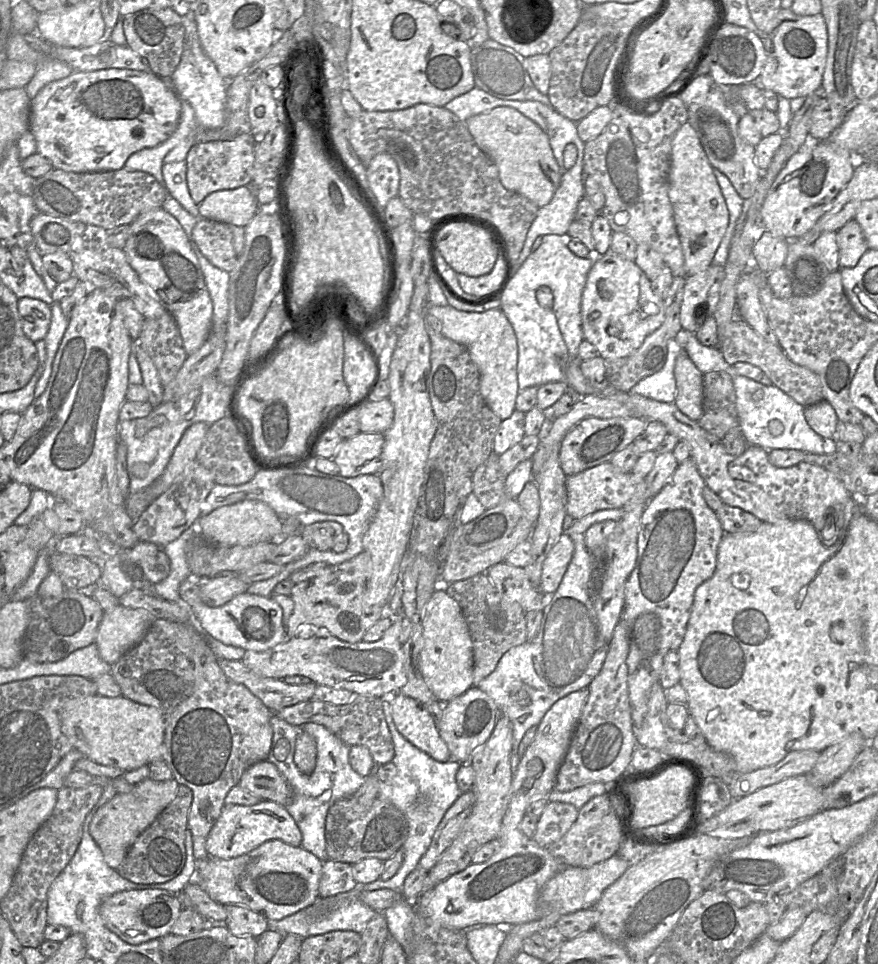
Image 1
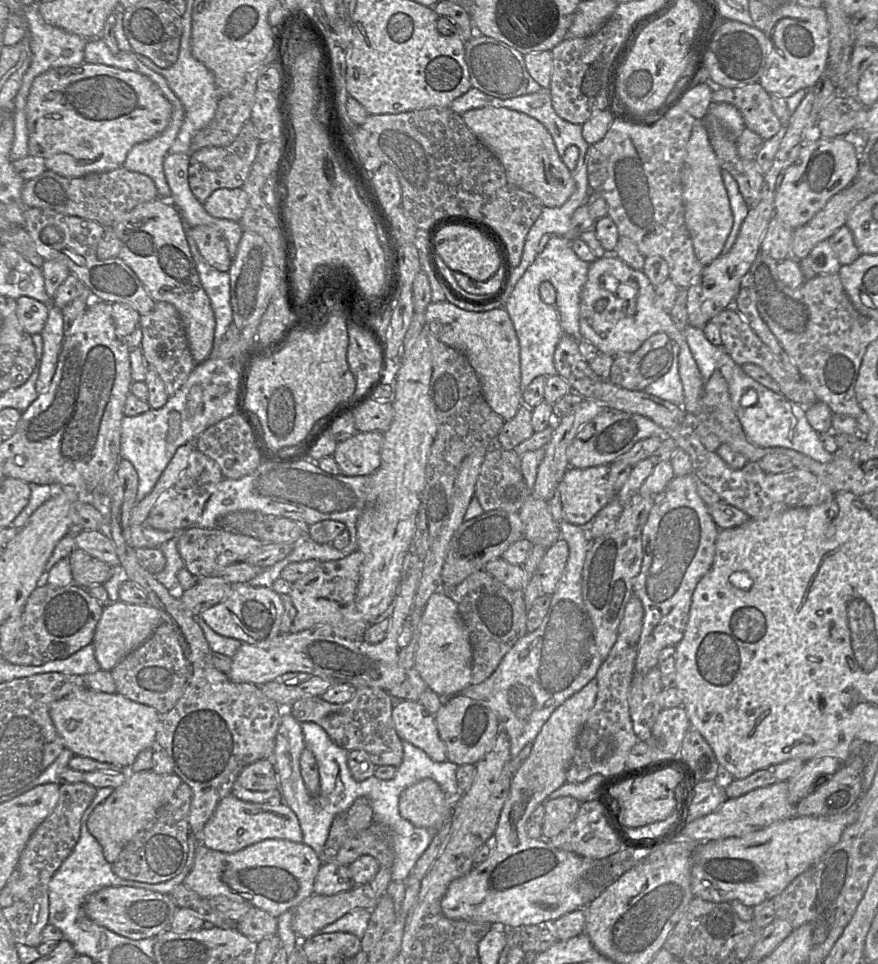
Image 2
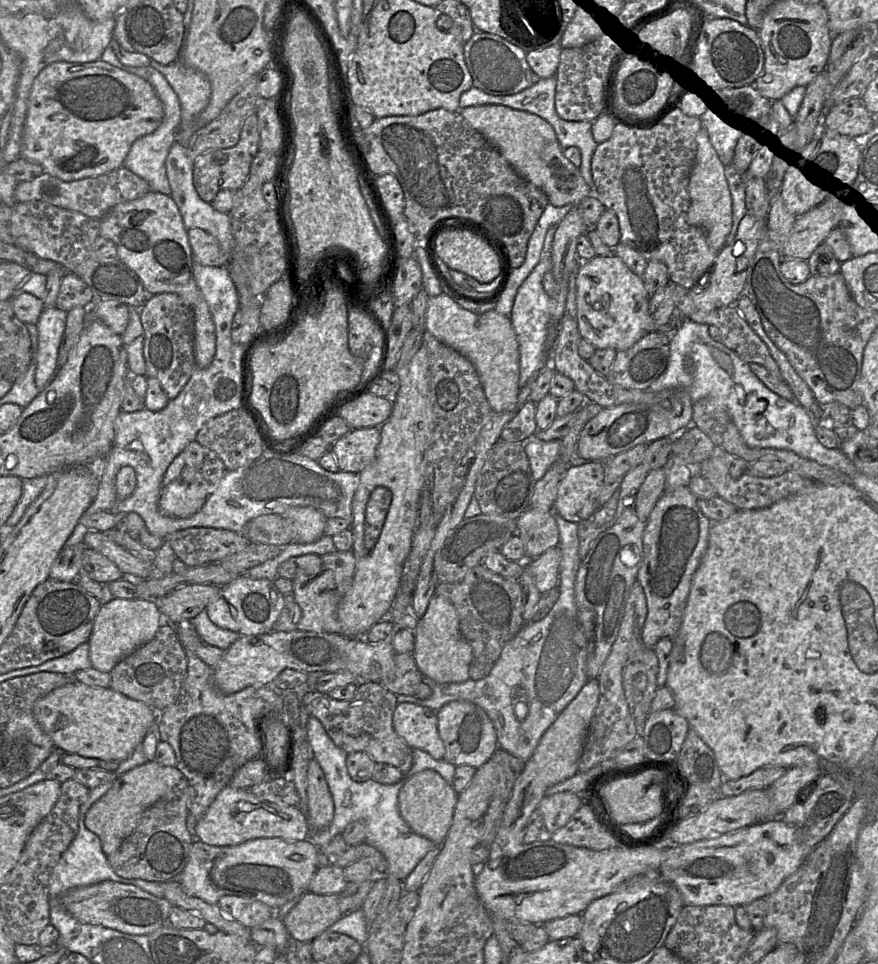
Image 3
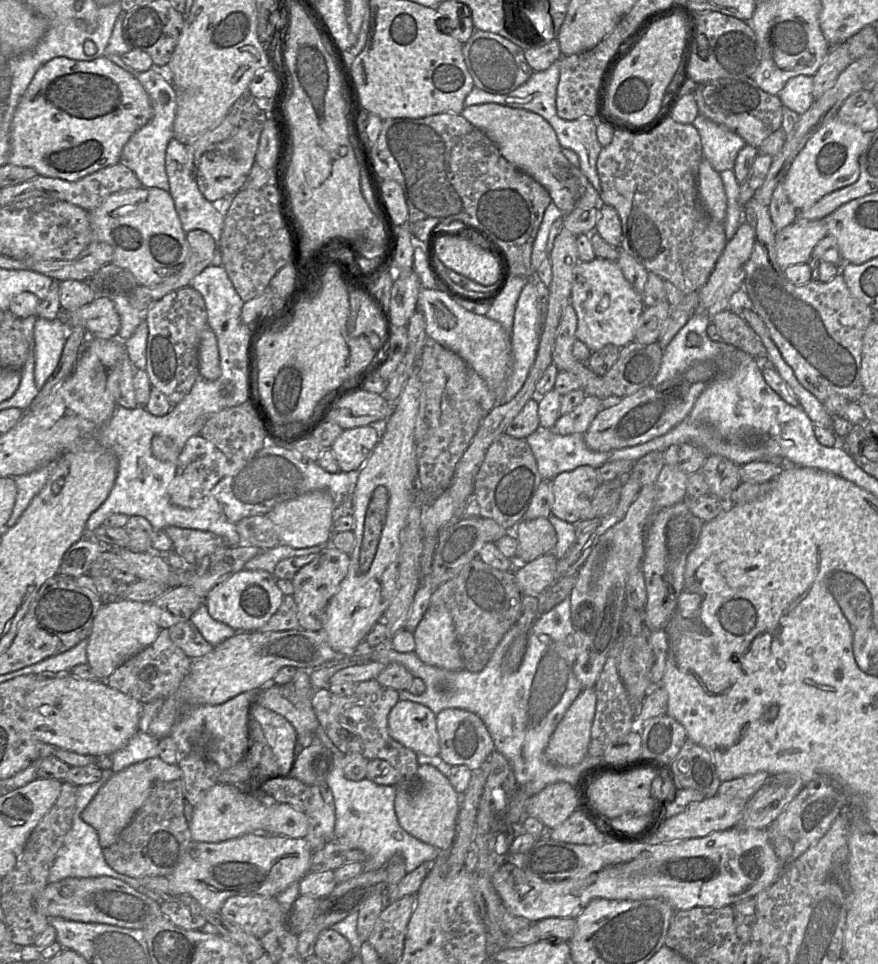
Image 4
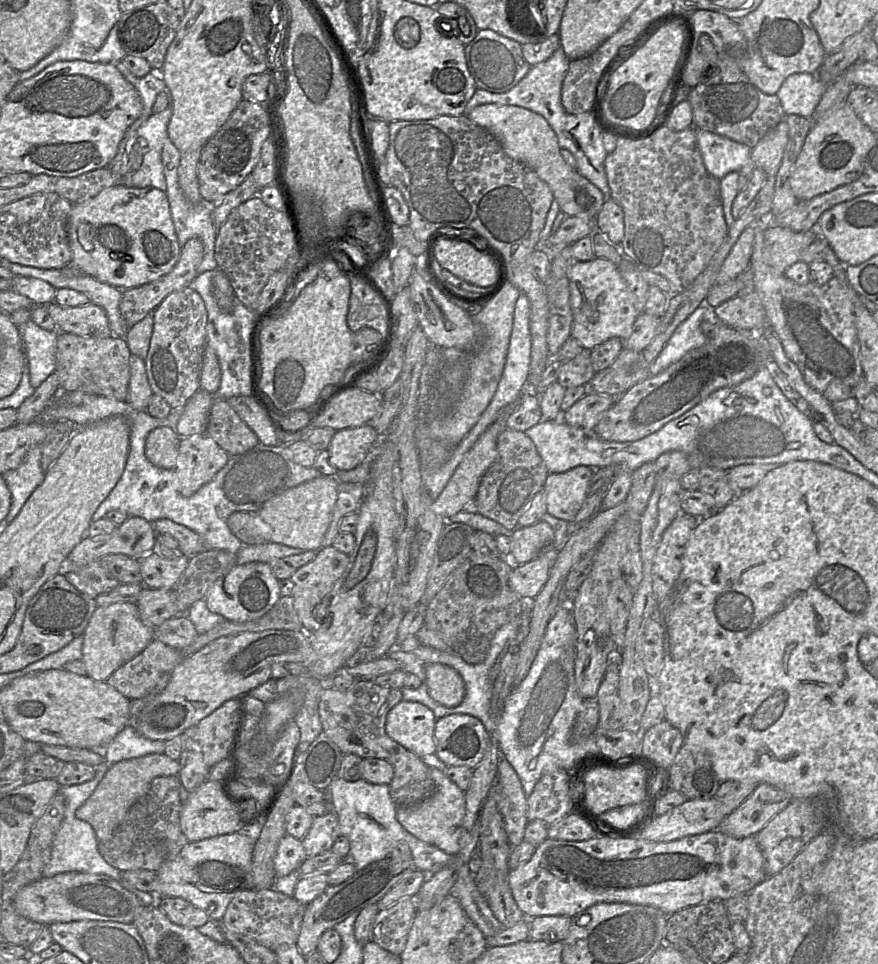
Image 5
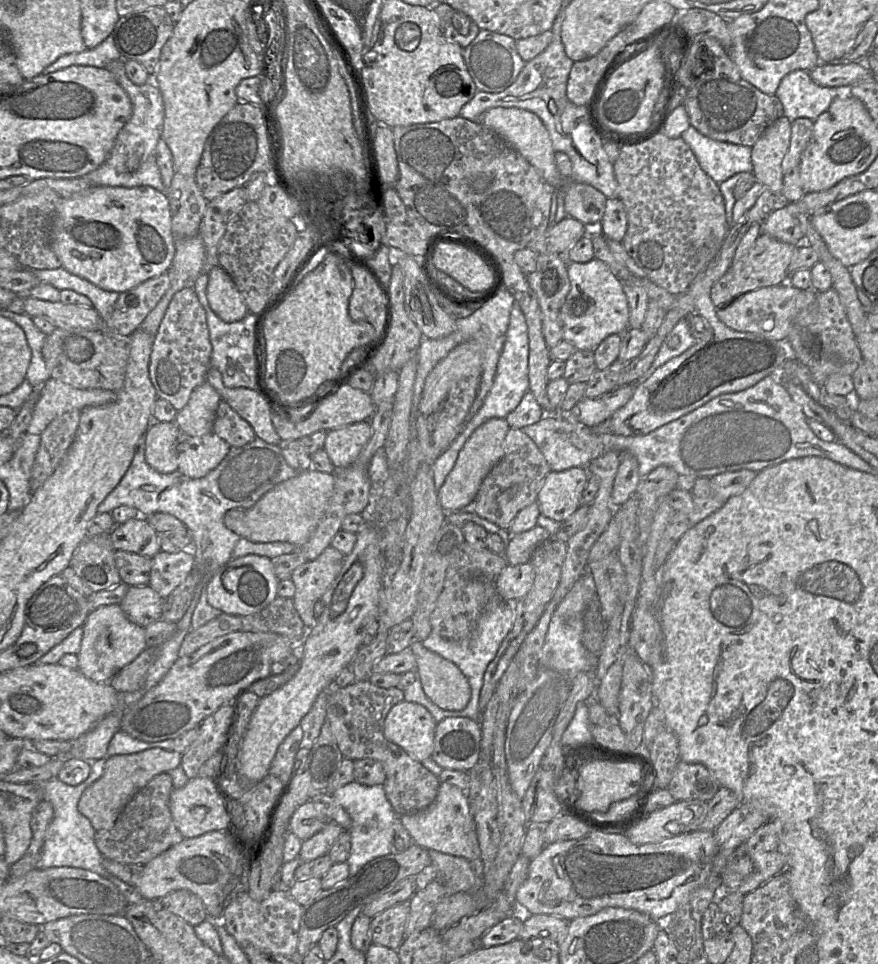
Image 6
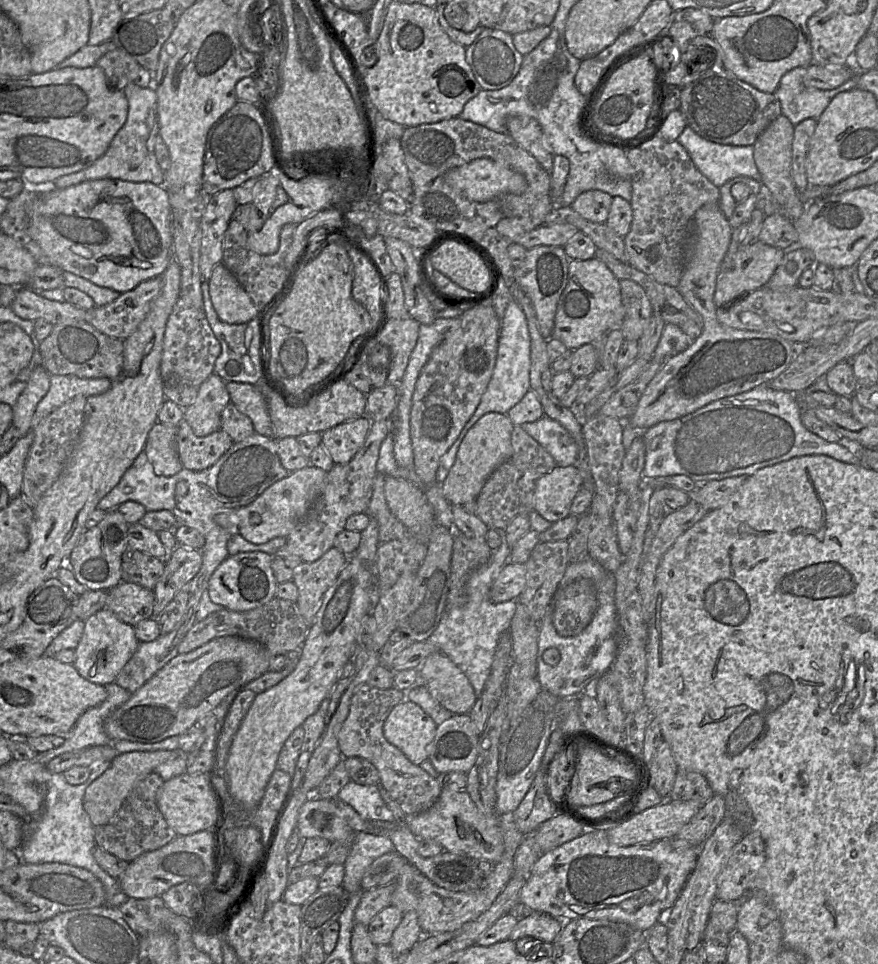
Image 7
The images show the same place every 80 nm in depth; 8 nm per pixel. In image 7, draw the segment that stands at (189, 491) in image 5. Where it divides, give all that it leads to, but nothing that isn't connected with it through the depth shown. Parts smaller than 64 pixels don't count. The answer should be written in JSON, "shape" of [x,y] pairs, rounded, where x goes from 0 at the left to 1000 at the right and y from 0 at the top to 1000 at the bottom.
{"shape":[[[210,435],[202,442],[200,466],[208,485],[230,489],[243,483],[265,462],[260,449],[249,445],[226,453]]]}

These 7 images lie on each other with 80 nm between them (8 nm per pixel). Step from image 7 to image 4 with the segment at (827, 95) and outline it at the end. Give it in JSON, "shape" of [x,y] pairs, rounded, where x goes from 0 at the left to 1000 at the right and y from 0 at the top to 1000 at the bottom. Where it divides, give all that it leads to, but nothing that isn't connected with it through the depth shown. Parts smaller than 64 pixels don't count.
{"shape":[[[909,78],[900,81],[885,100],[892,110],[913,119],[923,113],[928,105],[925,93],[926,80]]]}

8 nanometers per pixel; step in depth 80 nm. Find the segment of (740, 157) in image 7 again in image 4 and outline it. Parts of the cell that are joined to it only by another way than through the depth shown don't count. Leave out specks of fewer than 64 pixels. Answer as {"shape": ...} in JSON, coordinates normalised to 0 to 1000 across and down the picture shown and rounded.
{"shape":[[[796,118],[788,129],[798,143],[801,164],[819,179],[834,176],[839,160],[850,147],[838,138],[801,119]]]}

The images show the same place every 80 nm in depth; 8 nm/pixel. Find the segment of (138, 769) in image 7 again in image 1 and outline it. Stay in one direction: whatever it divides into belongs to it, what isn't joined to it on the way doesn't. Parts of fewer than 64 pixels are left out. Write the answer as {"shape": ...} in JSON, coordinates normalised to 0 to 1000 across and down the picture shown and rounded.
{"shape":[[[166,807],[155,813],[149,822],[133,823],[110,840],[104,851],[101,863],[115,881],[123,898],[130,902],[134,901],[156,868],[198,830],[203,816],[204,812],[197,807],[190,810],[174,810]]]}

